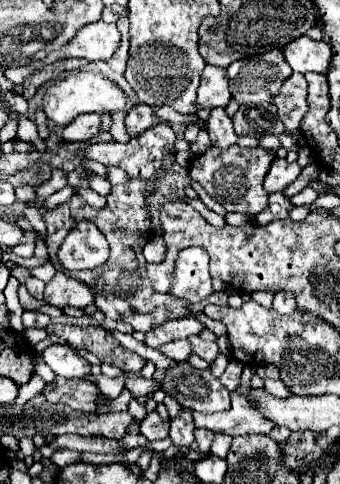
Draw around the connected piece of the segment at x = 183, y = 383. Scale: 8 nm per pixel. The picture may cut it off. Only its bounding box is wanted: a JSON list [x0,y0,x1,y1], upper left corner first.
[162,361,230,413]

